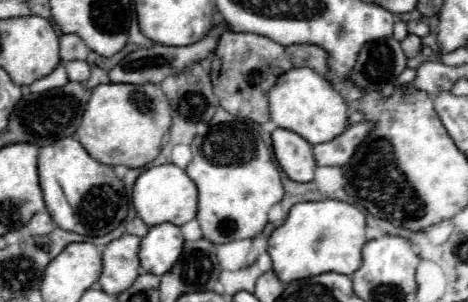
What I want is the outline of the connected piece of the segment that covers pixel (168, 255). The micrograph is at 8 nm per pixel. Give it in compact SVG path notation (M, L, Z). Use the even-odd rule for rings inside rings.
M170 223L150 227L148 235L140 243L140 267L152 275L164 275L180 257L182 245L184 237L180 233L180 227Z

